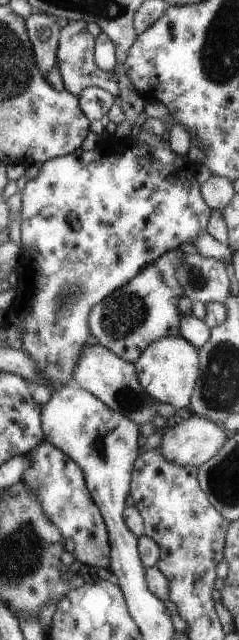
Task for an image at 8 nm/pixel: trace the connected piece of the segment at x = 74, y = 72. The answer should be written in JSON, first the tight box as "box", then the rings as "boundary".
{"box":[55,20,120,98],"boundary":[[[68,20],[68,24],[59,30],[59,41],[55,61],[64,88],[70,94],[78,96],[81,90],[96,87],[108,91],[116,98],[120,92],[120,87],[117,83],[117,74],[114,72],[104,72],[96,66],[93,55],[94,44],[95,37],[86,32],[86,21],[84,20]]]}

